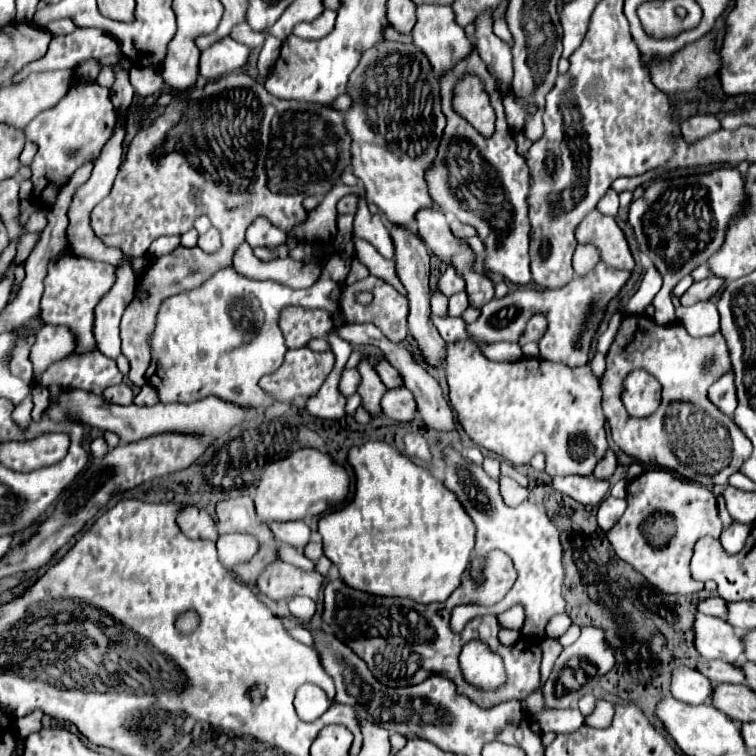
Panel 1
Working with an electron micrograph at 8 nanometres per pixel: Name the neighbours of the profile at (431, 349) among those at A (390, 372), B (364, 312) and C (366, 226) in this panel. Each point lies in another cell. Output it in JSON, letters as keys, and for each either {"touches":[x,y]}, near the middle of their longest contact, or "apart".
{"A":"apart","B":{"touches":[407,315]},"C":{"touches":[392,241]}}

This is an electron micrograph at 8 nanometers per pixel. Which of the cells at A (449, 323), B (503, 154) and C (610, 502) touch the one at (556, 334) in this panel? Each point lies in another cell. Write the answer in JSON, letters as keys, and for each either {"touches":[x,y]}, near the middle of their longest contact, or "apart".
{"A":{"touches":[469,332]},"B":{"touches":[521,285]},"C":"apart"}

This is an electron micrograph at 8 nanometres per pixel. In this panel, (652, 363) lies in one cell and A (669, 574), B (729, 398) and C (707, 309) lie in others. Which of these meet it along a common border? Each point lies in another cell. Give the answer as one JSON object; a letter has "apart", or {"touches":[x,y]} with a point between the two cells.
{"A":{"touches":[677,473]},"B":{"touches":[711,401]},"C":{"touches":[691,334]}}

